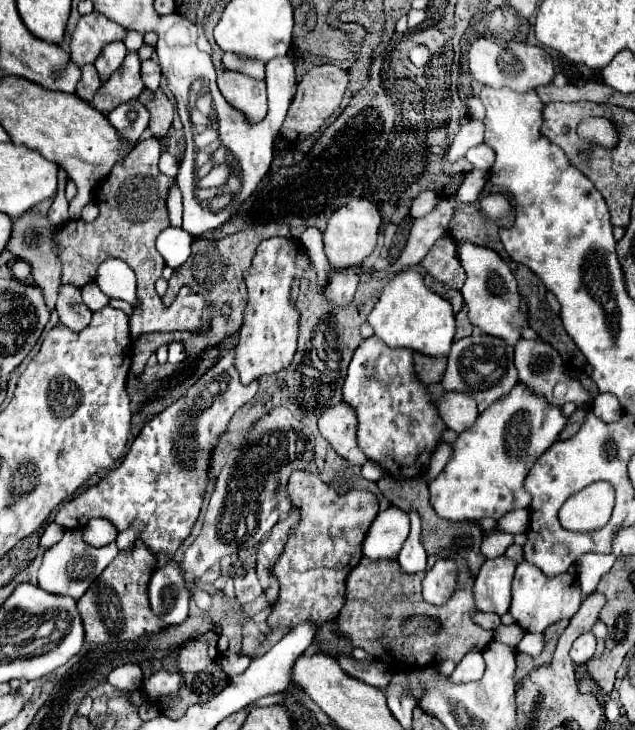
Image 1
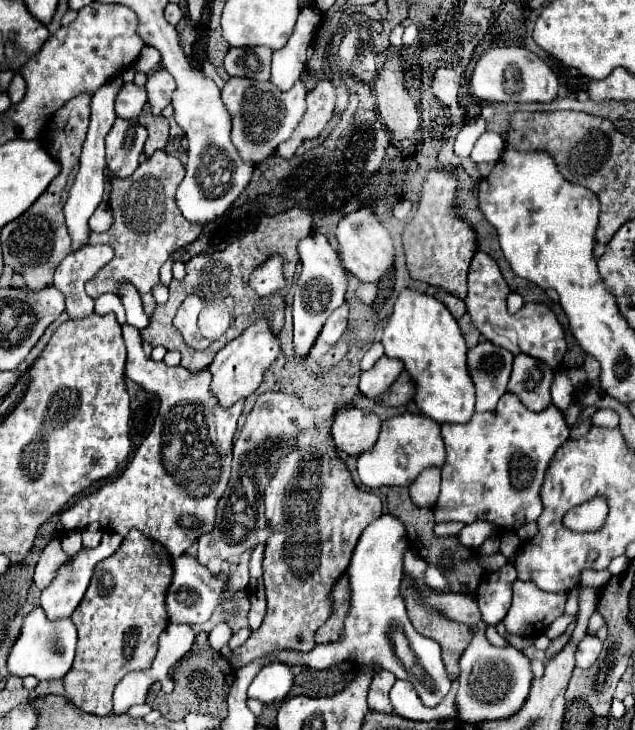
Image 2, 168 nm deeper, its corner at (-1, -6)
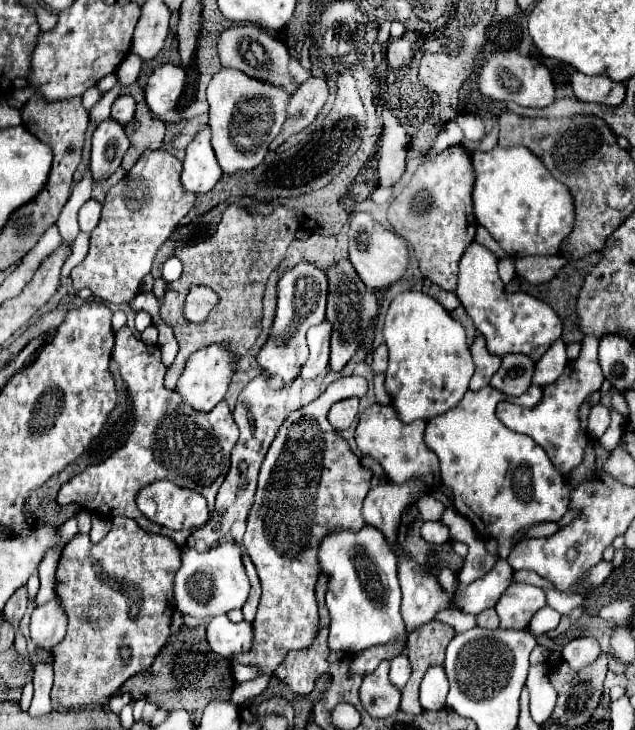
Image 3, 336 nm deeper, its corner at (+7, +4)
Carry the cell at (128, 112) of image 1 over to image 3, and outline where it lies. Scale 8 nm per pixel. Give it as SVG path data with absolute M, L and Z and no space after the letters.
M113 119L99 123L93 133L91 165L89 165L93 181L103 181L111 177L121 165L121 159L127 149L129 149L129 139L121 123Z

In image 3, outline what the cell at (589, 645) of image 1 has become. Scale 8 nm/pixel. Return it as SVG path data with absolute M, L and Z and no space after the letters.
M589 635L575 637L563 647L563 659L569 663L571 669L587 667L595 663L599 655L601 655L601 645L595 637L589 637Z

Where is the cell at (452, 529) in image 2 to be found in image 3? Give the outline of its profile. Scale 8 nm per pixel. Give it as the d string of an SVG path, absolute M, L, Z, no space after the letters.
M425 495L425 497L417 499L415 505L417 505L423 521L439 521L439 517L445 509L445 505L441 501L437 501L433 495Z

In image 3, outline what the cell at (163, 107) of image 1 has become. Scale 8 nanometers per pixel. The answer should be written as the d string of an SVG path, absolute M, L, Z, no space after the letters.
M141 101L137 105L135 121L133 121L133 125L125 127L125 133L131 141L131 147L125 153L121 167L123 167L125 173L129 173L131 167L137 163L137 159L141 157L141 153L145 149L161 149L163 137L165 137L165 123L153 119L149 115L149 109L147 109L145 101Z

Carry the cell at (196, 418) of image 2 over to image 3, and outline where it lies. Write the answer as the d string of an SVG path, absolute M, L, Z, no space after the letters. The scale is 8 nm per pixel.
M123 327L119 335L115 333L113 357L119 363L119 373L127 385L135 425L127 437L127 443L119 447L107 461L91 465L75 475L71 481L67 481L59 489L57 503L79 503L83 509L107 519L125 515L129 519L135 519L145 531L165 535L177 545L185 545L191 531L171 531L161 525L153 525L151 521L145 521L145 517L137 513L133 497L137 495L137 489L141 485L167 477L177 485L185 485L187 489L195 489L197 493L201 493L213 509L215 495L229 471L229 457L233 445L239 439L239 429L225 401L221 401L209 413L193 413L189 405L181 405L181 397L177 397L175 391L169 391L163 385L167 369L161 363L159 347L145 345L141 339L131 335L129 327Z

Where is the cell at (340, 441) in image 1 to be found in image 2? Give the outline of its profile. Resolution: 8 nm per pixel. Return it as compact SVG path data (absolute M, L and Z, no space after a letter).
M345 407L335 413L331 435L339 451L359 457L361 453L371 451L379 437L379 429L381 421L375 413L365 413L357 407Z

